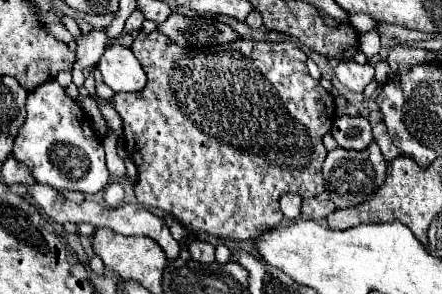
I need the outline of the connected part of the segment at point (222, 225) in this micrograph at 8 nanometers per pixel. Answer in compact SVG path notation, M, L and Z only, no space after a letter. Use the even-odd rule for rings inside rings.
M139 31L131 47L145 65L147 85L141 93L115 93L109 103L123 121L125 149L139 171L137 201L171 213L185 227L189 235L181 239L183 249L195 239L191 235L199 233L219 239L251 239L259 231L281 223L279 197L283 193L297 193L299 197L323 193L321 165L327 149L321 139L333 127L335 103L331 93L309 75L303 49L291 41L267 43L249 39L187 49L159 31Z

